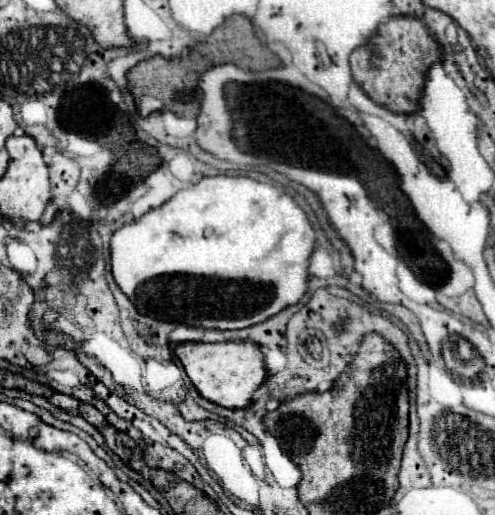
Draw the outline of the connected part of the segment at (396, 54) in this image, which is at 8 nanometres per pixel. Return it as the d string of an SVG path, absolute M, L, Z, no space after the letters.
M414 17L388 19L366 45L356 47L350 55L354 81L372 101L394 113L414 113L418 109L424 75L434 61L442 61L440 47L434 43L428 27Z

